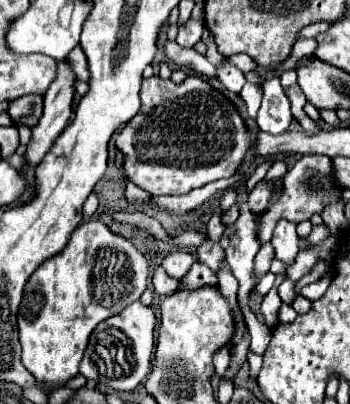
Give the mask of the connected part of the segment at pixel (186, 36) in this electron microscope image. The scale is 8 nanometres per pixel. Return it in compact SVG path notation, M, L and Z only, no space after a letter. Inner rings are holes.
M190 18L184 26L178 26L176 42L178 42L180 46L184 46L184 48L192 48L192 46L198 42L198 38L202 36L202 28L204 28L204 24L202 24L200 20Z

